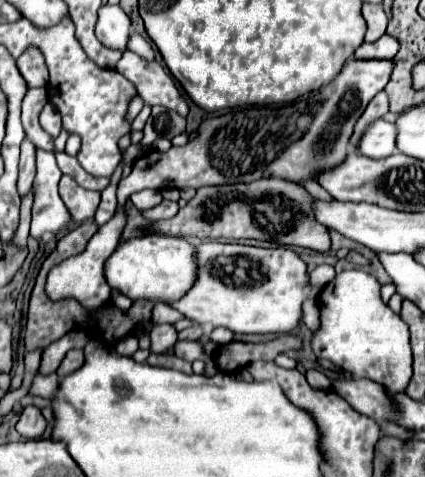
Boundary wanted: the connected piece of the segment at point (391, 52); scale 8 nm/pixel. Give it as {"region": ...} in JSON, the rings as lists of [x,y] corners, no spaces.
{"region":[[[384,34],[380,40],[376,40],[372,44],[364,42],[356,50],[354,56],[356,58],[364,58],[364,60],[372,60],[372,58],[376,58],[376,60],[380,60],[380,58],[394,58],[396,52],[398,52],[398,46],[400,46],[400,42],[394,36]]]}

